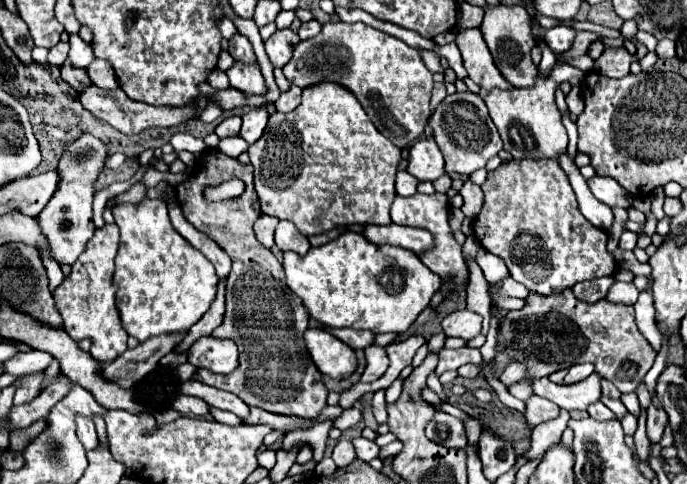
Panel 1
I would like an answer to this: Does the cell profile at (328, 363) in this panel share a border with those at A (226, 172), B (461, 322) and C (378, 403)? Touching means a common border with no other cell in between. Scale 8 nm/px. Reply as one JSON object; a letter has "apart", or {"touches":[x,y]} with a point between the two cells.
{"A":{"touches":[308,352]},"B":"apart","C":"apart"}

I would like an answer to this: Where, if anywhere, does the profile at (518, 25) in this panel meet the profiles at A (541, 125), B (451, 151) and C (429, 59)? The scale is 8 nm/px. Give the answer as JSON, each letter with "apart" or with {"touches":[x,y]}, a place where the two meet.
{"A":{"touches":[529,86]},"B":"apart","C":"apart"}

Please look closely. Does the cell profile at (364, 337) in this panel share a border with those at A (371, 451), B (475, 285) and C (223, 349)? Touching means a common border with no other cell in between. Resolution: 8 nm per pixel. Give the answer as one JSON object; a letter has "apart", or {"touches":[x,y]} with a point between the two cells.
{"A":"apart","B":"apart","C":"apart"}

